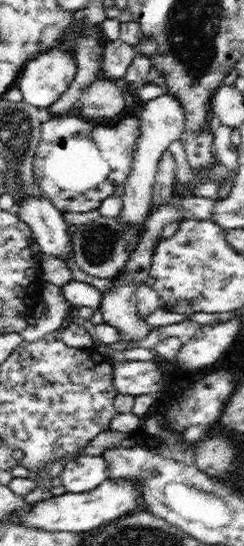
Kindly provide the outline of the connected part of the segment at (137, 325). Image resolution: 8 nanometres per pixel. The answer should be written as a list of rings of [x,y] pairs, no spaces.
[[[120,271],[111,282],[111,289],[102,292],[102,305],[97,311],[102,314],[104,322],[119,332],[122,342],[134,343],[144,339],[152,327],[138,314],[137,283],[125,271]]]

